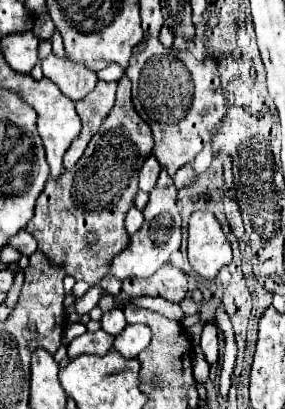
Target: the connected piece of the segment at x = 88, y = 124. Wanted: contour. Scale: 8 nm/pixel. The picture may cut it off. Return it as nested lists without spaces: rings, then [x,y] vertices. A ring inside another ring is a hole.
[[[98,80],[96,88],[84,100],[76,102],[76,110],[82,118],[82,132],[64,154],[64,168],[72,168],[72,164],[76,164],[76,160],[82,156],[90,138],[98,132],[102,120],[112,110],[114,96],[116,96],[116,82]]]

